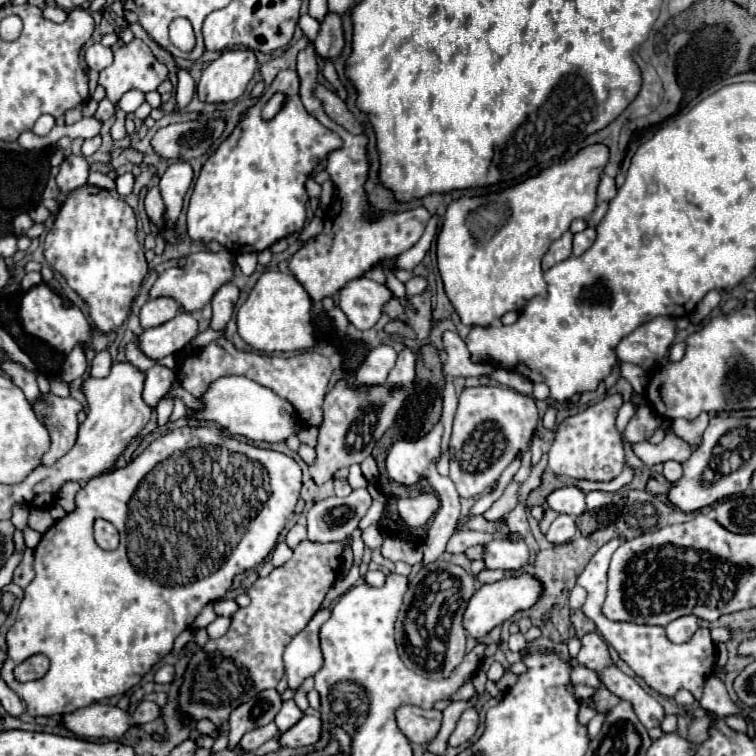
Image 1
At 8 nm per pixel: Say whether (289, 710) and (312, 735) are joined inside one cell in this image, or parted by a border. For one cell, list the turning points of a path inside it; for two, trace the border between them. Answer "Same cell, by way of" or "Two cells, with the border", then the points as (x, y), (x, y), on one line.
Two cells, with the border (280, 732), (287, 731), (287, 729), (293, 727), (304, 714)

